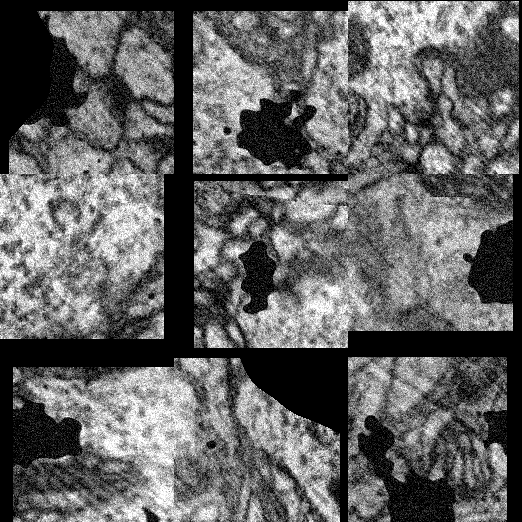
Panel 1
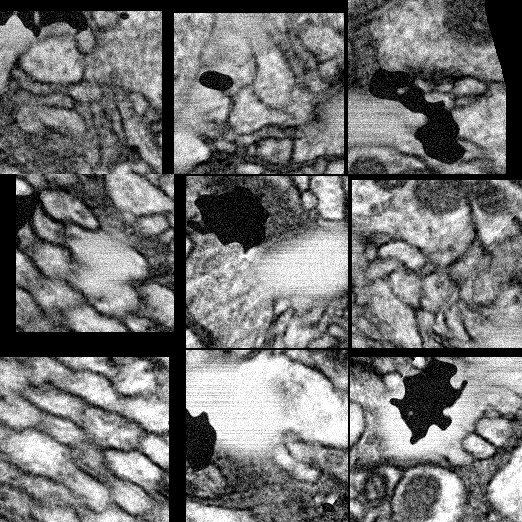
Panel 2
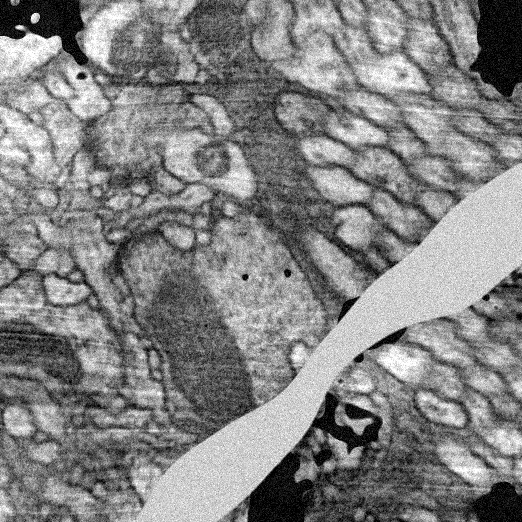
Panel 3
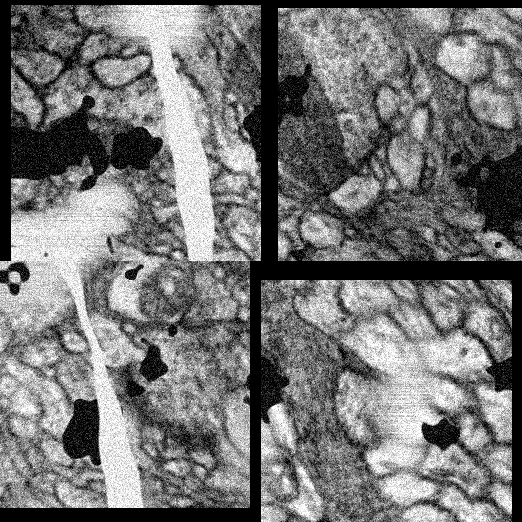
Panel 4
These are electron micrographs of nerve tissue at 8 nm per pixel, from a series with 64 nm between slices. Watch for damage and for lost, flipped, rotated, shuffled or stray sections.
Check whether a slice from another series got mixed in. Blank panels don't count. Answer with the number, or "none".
1

